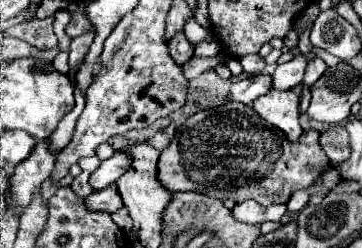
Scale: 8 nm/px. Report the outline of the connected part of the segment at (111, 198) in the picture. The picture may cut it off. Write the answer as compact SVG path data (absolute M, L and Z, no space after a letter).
M112 183L110 187L106 187L104 191L96 191L94 195L88 195L86 197L86 205L94 211L94 209L102 209L102 211L108 211L108 213L114 213L118 209L122 209L122 199L120 199L120 193L116 189L116 185Z

